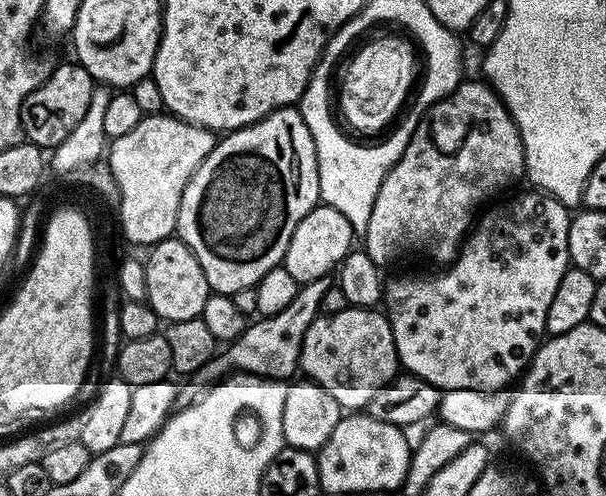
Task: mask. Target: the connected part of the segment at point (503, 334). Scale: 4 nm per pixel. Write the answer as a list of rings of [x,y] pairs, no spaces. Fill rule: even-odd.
[[[529,189],[526,195],[517,195],[510,203],[505,203],[502,207],[495,208],[494,211],[488,211],[486,210],[476,220],[475,226],[466,235],[464,243],[461,244],[461,250],[457,252],[456,259],[444,269],[437,269],[434,275],[405,275],[402,279],[391,280],[390,283],[388,280],[383,287],[383,303],[384,306],[389,306],[387,318],[395,337],[400,366],[408,374],[426,379],[431,385],[445,391],[451,389],[499,391],[508,388],[510,386],[508,383],[511,382],[510,384],[512,384],[529,366],[529,360],[532,359],[542,342],[543,336],[546,334],[547,305],[551,305],[551,297],[555,297],[555,289],[559,289],[559,281],[563,281],[563,273],[569,270],[571,266],[569,246],[567,245],[571,211],[553,195],[544,194],[536,189]]]

